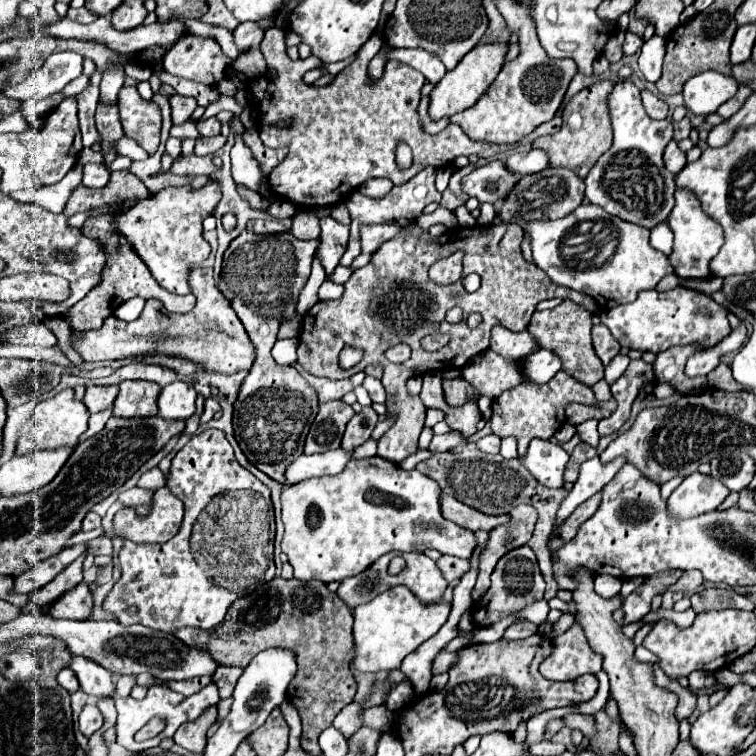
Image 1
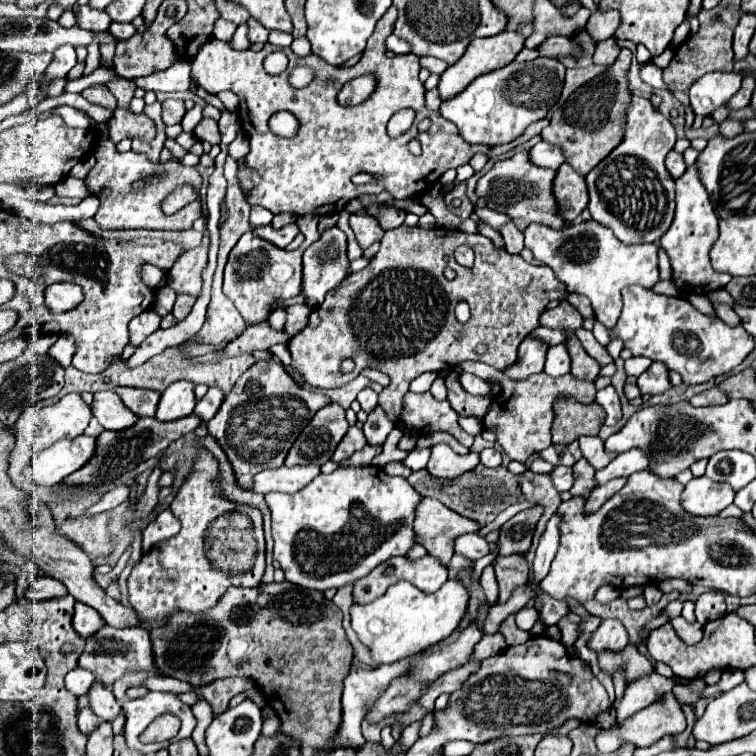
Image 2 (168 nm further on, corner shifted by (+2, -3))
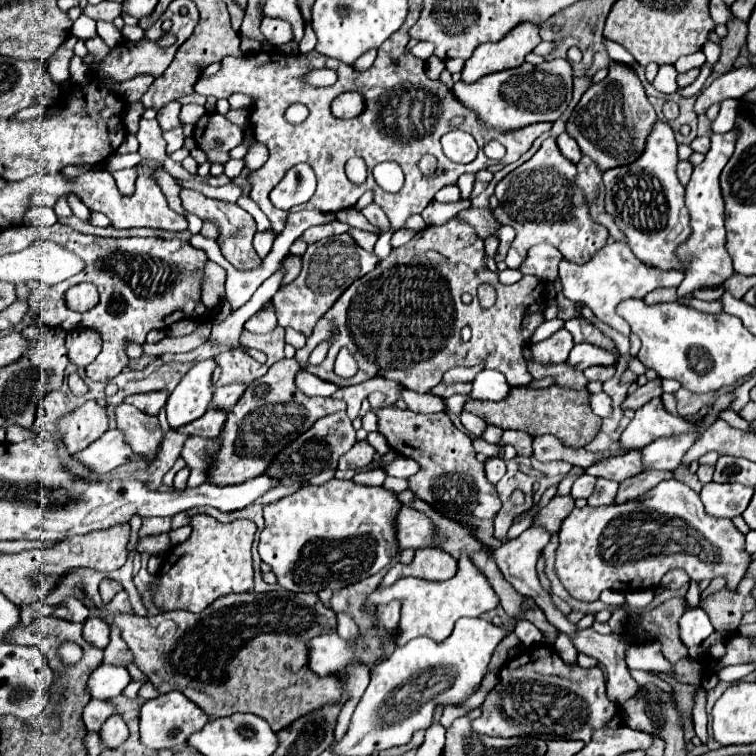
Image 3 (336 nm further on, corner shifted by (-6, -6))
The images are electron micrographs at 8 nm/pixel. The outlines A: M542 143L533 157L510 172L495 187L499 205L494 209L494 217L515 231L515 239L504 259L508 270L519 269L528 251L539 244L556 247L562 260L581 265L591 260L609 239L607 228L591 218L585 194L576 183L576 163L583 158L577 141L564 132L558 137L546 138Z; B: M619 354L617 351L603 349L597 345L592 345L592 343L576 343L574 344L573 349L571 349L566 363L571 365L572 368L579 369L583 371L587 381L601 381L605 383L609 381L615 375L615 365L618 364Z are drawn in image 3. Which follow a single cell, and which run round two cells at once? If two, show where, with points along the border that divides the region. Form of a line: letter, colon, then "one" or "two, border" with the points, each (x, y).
A: two, border (558, 137), (557, 146), (559, 151), (575, 164)
B: two, border (614, 367), (609, 365), (593, 365), (588, 366), (583, 371)

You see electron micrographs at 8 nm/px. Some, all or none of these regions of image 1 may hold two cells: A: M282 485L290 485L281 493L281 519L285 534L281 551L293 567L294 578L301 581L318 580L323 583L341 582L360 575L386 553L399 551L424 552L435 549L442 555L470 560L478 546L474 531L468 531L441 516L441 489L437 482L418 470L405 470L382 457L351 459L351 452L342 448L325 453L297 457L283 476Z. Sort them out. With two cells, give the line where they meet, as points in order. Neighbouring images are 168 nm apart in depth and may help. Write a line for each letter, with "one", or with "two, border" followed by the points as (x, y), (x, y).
A: two, border (351, 459), (335, 474), (306, 478), (291, 486)

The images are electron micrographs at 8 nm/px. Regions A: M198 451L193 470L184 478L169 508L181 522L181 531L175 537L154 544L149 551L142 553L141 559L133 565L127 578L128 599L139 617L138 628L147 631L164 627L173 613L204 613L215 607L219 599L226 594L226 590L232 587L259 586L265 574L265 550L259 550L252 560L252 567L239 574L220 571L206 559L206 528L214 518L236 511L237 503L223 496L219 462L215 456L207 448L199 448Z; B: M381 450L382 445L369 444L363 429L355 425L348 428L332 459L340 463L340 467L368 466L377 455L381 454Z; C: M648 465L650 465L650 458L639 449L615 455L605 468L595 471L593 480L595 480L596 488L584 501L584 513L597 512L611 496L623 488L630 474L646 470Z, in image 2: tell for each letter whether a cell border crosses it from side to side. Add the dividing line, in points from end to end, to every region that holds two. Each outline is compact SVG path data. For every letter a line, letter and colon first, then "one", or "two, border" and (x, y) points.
A: one
B: two, border (367, 444), (353, 453), (340, 463)
C: two, border (626, 477), (617, 476), (596, 486)

